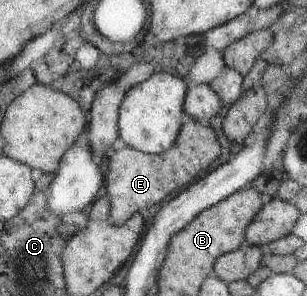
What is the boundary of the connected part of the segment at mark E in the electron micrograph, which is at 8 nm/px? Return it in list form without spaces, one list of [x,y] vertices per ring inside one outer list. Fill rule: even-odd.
[[[195,119],[183,123],[176,134],[176,139],[167,150],[159,154],[144,153],[131,147],[123,146],[107,160],[107,174],[103,180],[110,209],[106,221],[120,225],[132,214],[144,213],[150,206],[159,204],[171,192],[185,188],[193,182],[220,153],[220,144],[209,125],[201,126]]]

